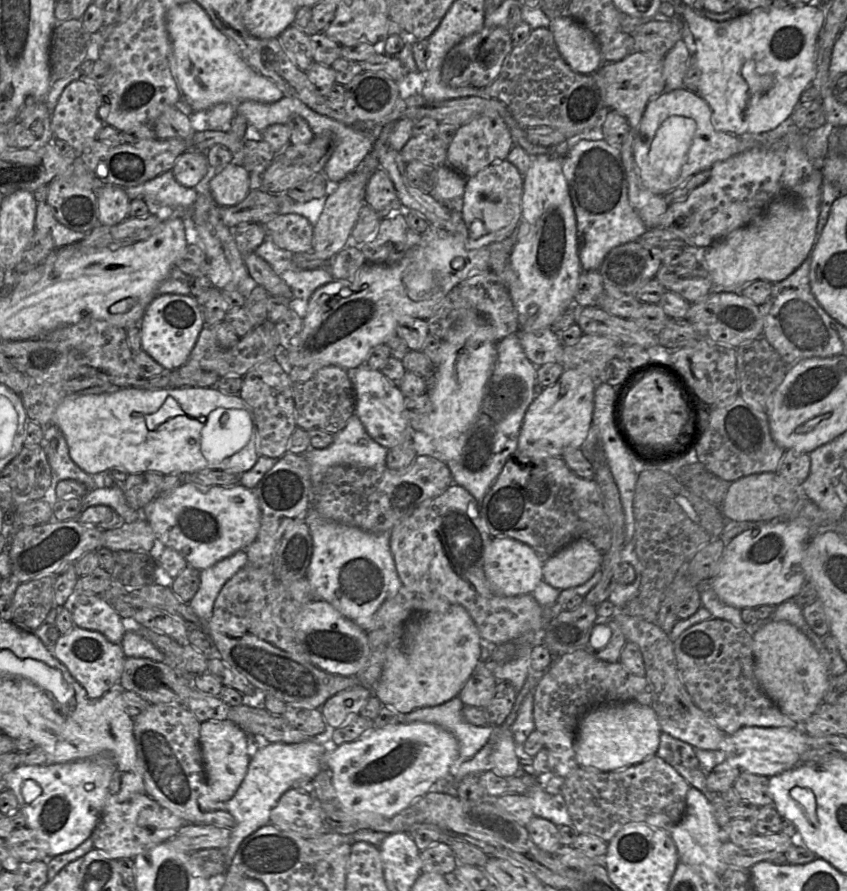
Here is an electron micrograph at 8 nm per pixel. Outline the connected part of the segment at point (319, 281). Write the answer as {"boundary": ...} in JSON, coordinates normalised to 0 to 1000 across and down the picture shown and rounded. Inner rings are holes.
{"boundary":[[[314,267],[300,283],[321,300],[355,340],[361,341],[377,322],[394,314],[387,301],[352,301],[346,293],[347,285],[328,277],[319,267]]]}

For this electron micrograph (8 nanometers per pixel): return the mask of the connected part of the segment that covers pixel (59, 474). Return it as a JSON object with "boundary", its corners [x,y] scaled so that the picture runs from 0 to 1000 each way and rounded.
{"boundary":[[[66,477],[52,478],[50,494],[61,531],[67,538],[86,538],[97,541],[105,550],[124,547],[120,544],[120,534],[104,532],[84,515],[79,496]]]}

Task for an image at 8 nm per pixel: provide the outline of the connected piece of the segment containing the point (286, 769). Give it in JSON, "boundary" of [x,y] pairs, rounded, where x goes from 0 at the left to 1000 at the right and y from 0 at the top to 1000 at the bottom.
{"boundary":[[[370,829],[348,835],[319,834],[309,840],[300,840],[289,873],[276,893],[266,900],[279,923],[273,930],[270,948],[264,954],[266,976],[286,944],[307,928],[318,925],[319,911],[329,896],[345,884],[348,878],[371,874],[384,861],[385,845],[384,838]]]}

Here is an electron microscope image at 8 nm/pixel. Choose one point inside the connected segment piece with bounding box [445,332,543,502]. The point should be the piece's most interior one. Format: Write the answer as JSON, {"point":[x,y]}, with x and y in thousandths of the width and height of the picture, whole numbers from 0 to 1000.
{"point":[582,492]}

